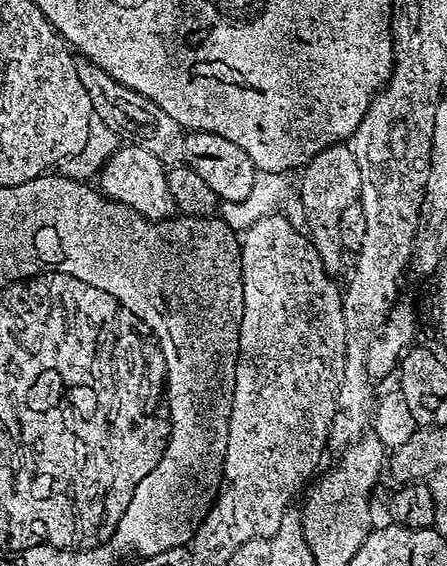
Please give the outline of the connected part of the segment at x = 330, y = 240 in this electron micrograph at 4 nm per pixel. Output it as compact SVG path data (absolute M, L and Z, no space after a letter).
M341 143L326 147L303 166L300 175L298 188L302 205L308 216L312 245L326 263L340 261L344 257L344 241L340 238L339 229L340 220L351 205L353 208L359 202L362 187L362 171L358 167L358 159L351 144Z

